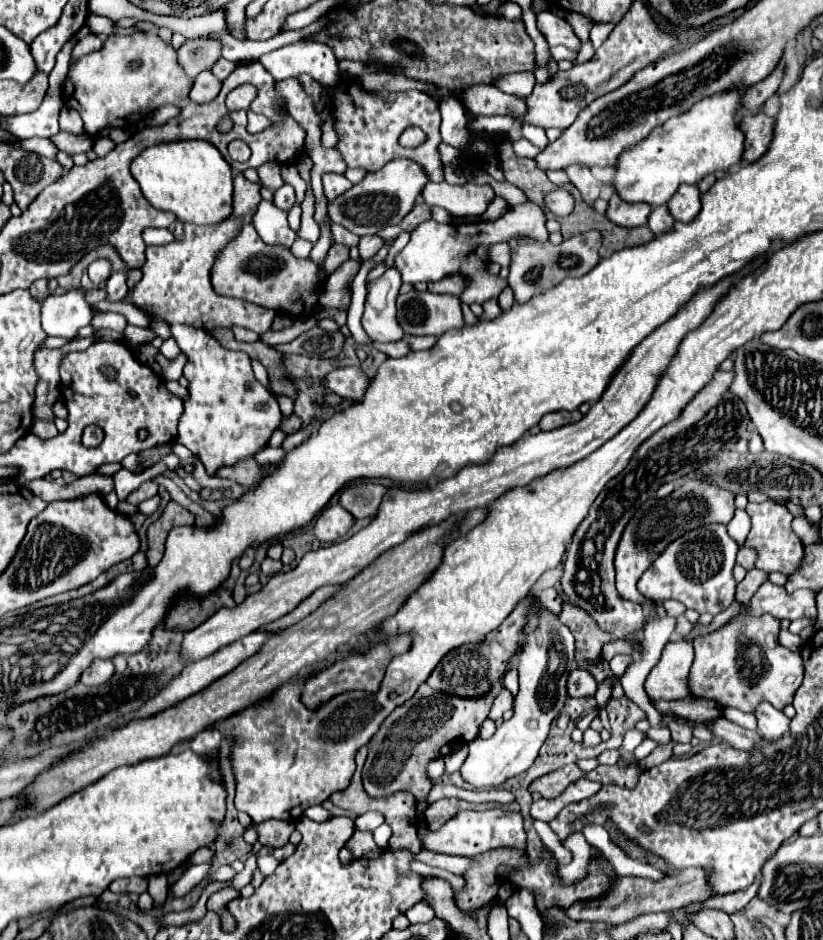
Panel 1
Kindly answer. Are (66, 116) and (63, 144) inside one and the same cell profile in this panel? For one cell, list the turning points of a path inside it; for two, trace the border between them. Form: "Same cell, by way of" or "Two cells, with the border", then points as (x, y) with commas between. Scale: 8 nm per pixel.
Two cells, with the border (61, 130), (63, 132), (68, 132), (77, 136), (91, 137)

